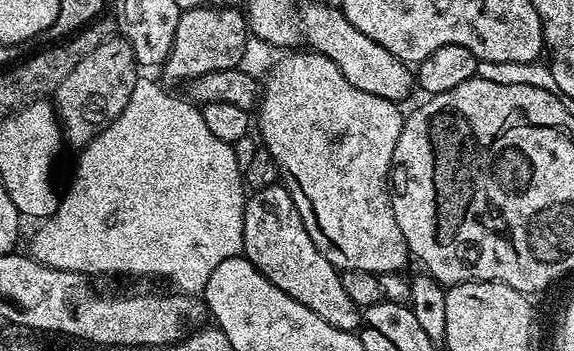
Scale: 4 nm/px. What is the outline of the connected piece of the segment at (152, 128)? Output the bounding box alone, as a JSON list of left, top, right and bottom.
[28,79,248,295]

